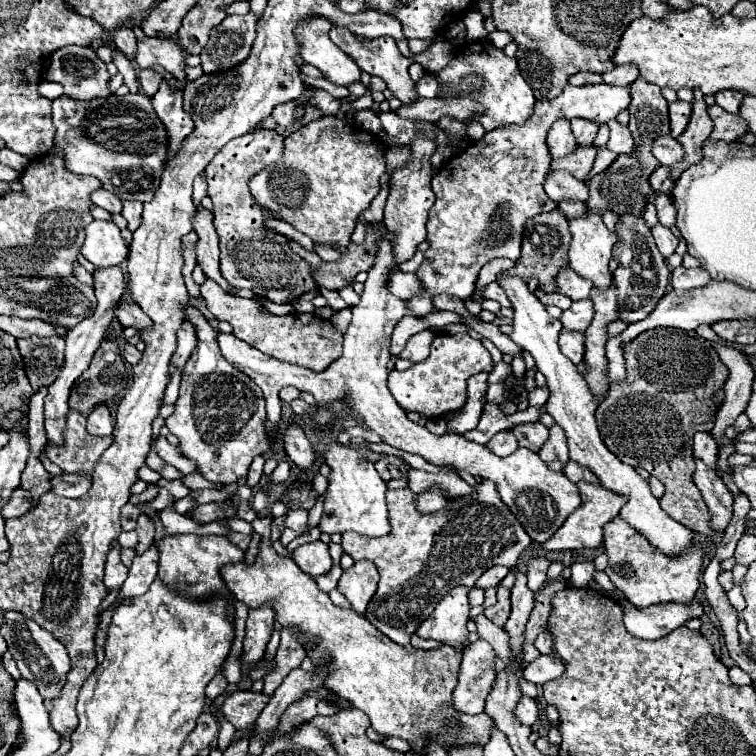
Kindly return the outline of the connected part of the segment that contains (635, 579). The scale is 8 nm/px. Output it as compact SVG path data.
M616 516L604 526L604 552L608 556L606 574L610 576L612 584L622 590L632 604L640 608L660 602L688 604L700 586L700 568L704 564L704 550L700 544L692 542L684 554L664 556L644 538L644 534L640 534L638 530L628 526L628 522L622 522L620 516Z

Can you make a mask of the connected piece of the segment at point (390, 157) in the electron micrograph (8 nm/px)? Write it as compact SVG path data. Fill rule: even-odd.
M410 146L390 148L386 152L386 174L392 174L396 168L404 166L410 160Z

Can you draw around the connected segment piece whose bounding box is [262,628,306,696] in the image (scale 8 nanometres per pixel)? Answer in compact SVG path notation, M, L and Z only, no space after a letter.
M284 628L280 632L280 646L278 646L278 652L276 652L276 658L274 658L276 668L264 678L264 690L262 692L272 696L276 686L280 686L280 682L290 674L290 670L298 668L304 658L306 658L306 650L296 640L294 630Z

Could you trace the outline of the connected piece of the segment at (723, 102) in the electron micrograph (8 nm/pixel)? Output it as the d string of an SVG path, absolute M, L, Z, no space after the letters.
M722 90L722 92L716 94L716 104L718 104L720 108L724 108L726 112L736 114L738 108L740 108L742 98L744 98L742 92L736 92L736 90Z

